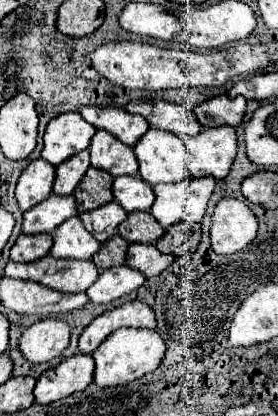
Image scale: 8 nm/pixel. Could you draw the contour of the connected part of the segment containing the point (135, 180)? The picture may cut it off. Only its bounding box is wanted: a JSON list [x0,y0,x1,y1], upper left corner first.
[112,175,154,213]

